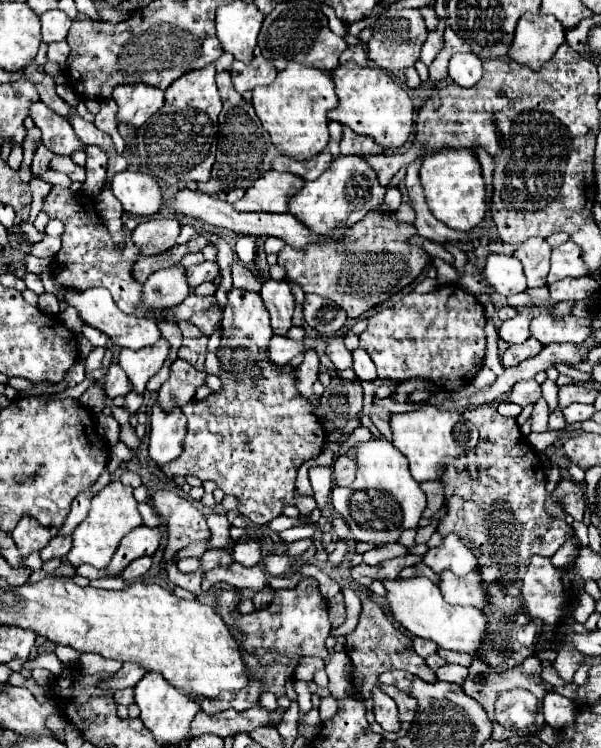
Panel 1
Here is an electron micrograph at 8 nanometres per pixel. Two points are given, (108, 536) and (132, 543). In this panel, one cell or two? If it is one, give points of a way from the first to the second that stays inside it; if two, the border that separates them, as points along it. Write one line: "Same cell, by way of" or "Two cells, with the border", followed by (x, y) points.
Two cells, with the border (76, 569), (83, 564), (90, 564), (99, 570), (105, 569), (111, 563), (121, 540), (127, 534), (130, 534), (131, 530), (143, 525)

